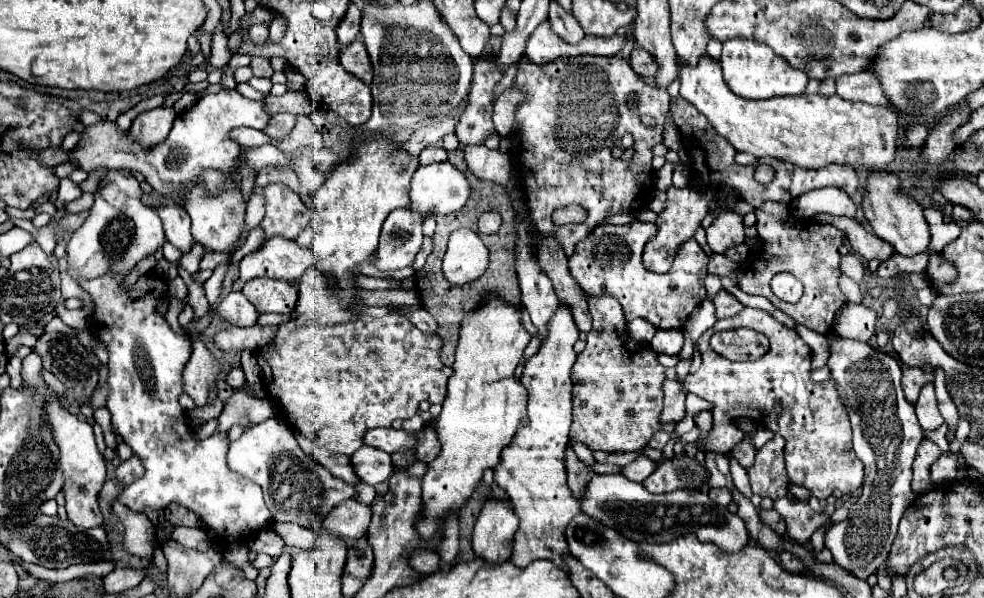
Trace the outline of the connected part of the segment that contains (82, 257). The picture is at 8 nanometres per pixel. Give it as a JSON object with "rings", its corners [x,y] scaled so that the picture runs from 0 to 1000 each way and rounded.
{"rings":[[[111,284],[103,298],[103,311],[97,321],[97,341],[92,348],[92,361],[86,375],[74,388],[68,405],[66,431],[68,431],[68,458],[74,468],[95,468],[109,455],[129,458],[143,435],[158,425],[168,408],[166,371],[160,351],[145,344],[141,328],[141,304],[129,288]]]}

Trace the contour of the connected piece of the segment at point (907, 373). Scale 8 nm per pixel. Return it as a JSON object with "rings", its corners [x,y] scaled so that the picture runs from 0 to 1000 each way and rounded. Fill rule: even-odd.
{"rings":[[[918,612],[916,644],[918,656],[920,656],[920,662],[922,662],[922,669],[924,669],[926,676],[930,676],[930,672],[932,672],[932,662],[934,662],[936,645],[938,645],[938,642],[942,642],[944,635],[948,635],[948,629],[946,629],[946,625],[936,622],[934,615],[922,615],[922,612]]]}

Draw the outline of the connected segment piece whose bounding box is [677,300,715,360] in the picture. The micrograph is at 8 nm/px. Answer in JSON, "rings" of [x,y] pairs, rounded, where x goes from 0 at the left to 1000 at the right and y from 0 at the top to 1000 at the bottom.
{"rings":[[[714,502],[710,508],[710,515],[706,515],[706,522],[702,525],[702,532],[696,542],[696,579],[694,589],[688,595],[690,602],[704,602],[704,575],[702,569],[710,565],[718,548],[723,548],[727,542],[727,515],[723,502]]]}

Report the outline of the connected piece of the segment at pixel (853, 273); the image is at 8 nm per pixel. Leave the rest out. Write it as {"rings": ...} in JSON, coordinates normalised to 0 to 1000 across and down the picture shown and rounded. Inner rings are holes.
{"rings":[[[863,423],[855,430],[854,448],[857,458],[874,472],[879,458],[876,431],[870,423]]]}

